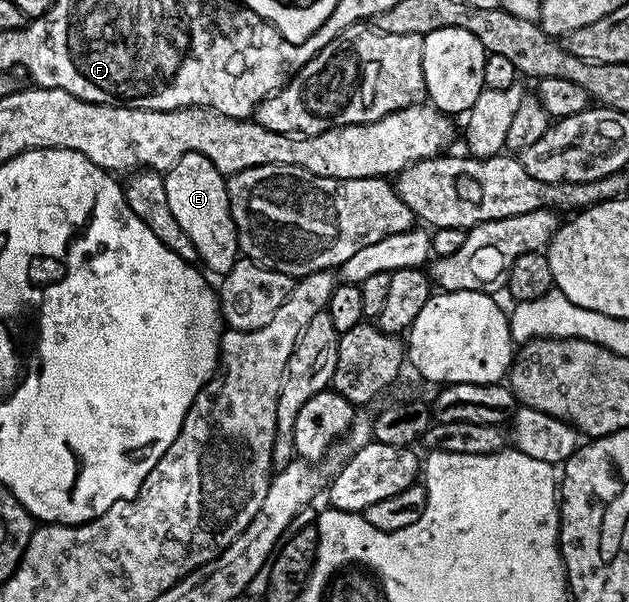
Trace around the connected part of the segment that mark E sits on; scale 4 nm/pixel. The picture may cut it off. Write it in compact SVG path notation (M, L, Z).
M199 153L184 155L172 168L165 170L164 178L169 210L192 241L192 247L196 247L198 261L211 274L224 275L232 271L232 267L240 260L240 250L226 190L227 178L215 167L212 159Z

